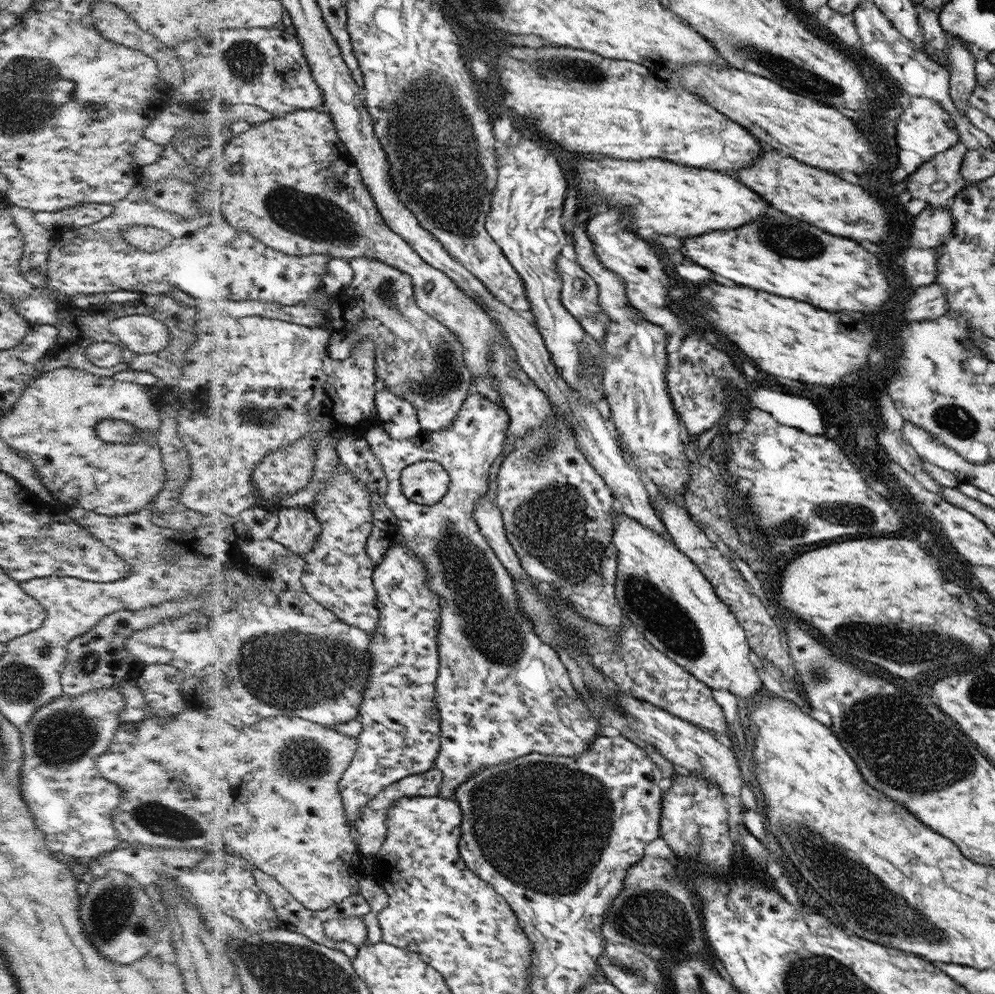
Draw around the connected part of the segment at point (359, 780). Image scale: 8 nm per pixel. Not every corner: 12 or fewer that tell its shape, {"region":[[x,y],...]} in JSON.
{"region":[[400,538],[374,571],[381,620],[359,753],[369,802],[434,769],[442,606]]}

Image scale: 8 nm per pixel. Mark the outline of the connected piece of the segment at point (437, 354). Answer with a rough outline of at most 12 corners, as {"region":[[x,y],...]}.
{"region":[[352,258],[350,330],[424,431],[452,426],[474,377],[411,274]]}

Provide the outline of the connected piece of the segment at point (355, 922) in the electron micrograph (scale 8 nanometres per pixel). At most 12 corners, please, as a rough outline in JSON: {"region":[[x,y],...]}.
{"region":[[365,917],[325,922],[327,935],[359,946],[371,937]]}

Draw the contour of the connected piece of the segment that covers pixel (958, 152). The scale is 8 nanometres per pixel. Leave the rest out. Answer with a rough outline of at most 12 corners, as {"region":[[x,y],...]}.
{"region":[[960,141],[908,176],[905,190],[927,207],[948,206],[975,184],[960,173]]}

